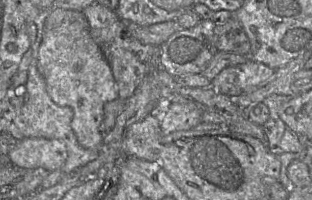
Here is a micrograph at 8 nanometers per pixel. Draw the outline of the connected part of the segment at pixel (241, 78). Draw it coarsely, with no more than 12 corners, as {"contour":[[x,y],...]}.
{"contour":[[249,59],[223,69],[210,87],[232,98],[275,73]]}

